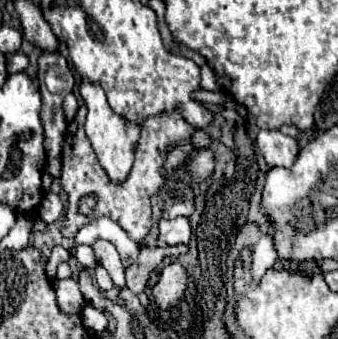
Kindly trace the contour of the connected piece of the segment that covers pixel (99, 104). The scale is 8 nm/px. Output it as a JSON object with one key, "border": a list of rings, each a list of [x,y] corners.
{"border":[[[82,83],[80,87],[80,95],[86,101],[88,107],[88,117],[86,117],[86,135],[90,139],[90,145],[100,161],[100,165],[104,167],[104,171],[108,173],[108,177],[114,183],[122,183],[126,181],[130,169],[132,169],[132,161],[134,161],[134,151],[136,151],[136,141],[140,139],[140,129],[134,125],[128,125],[124,121],[124,117],[116,115],[110,105],[106,103],[106,95],[102,91],[100,85],[92,85],[92,83]]]}

